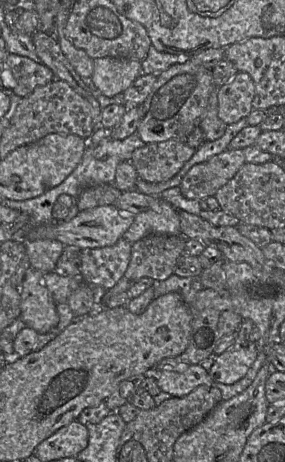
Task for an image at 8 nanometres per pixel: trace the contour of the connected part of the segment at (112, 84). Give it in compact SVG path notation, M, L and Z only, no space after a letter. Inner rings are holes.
M97 58L93 66L90 84L106 97L123 93L142 74L141 62L134 59Z

